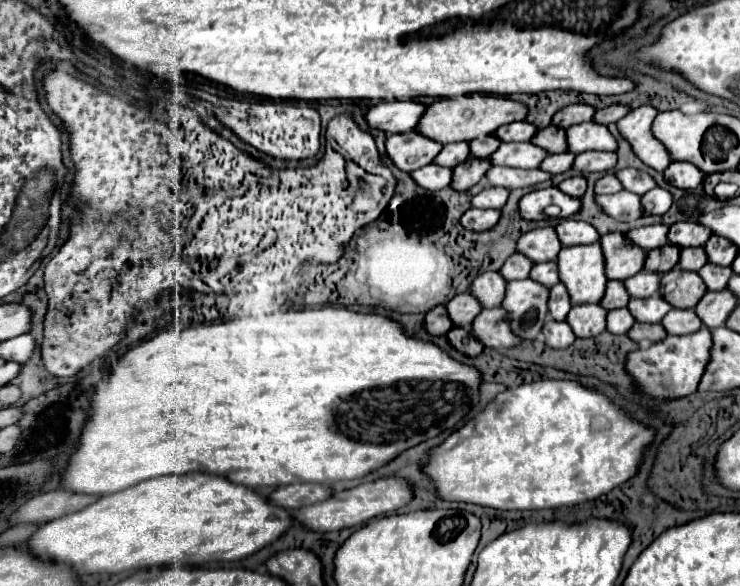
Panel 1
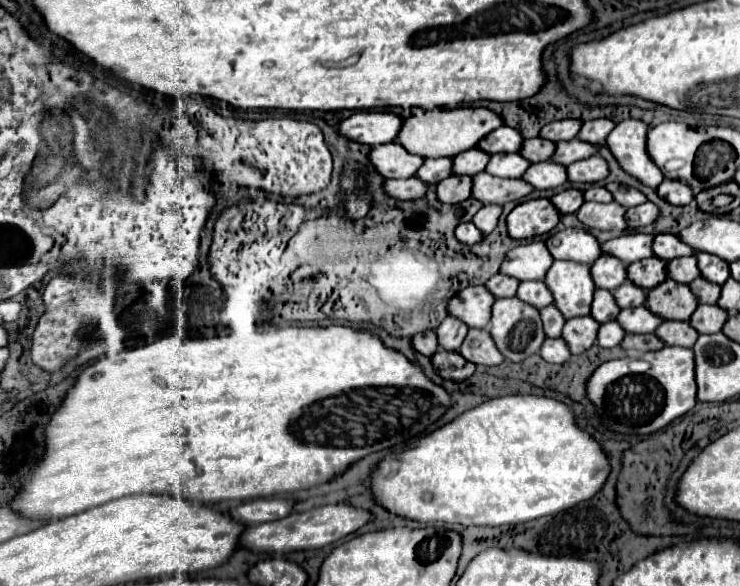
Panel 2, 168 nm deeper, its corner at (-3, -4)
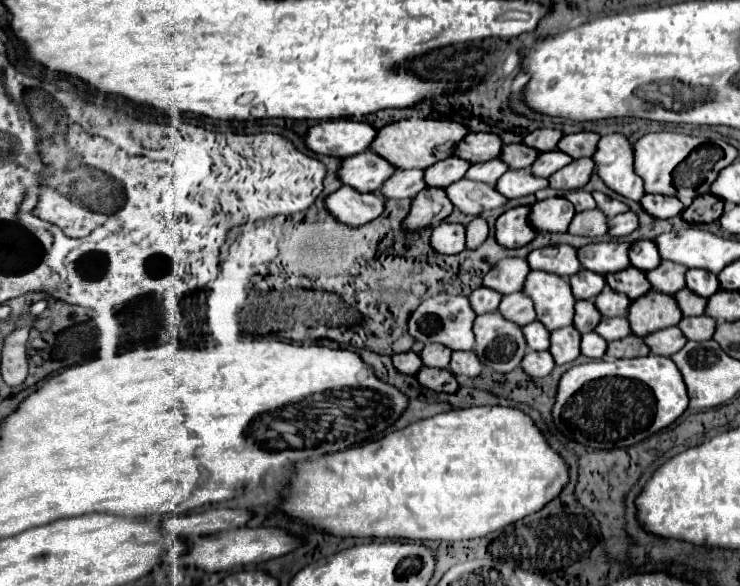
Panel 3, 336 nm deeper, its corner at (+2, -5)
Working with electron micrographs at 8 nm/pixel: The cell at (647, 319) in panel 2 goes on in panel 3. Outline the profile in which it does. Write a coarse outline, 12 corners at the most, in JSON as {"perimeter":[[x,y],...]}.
{"perimeter":[[626,316],[602,318],[596,332],[612,342],[630,336]]}

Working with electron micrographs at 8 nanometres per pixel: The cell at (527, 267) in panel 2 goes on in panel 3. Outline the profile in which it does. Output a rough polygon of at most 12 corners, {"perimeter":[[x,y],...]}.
{"perimeter":[[504,258],[482,284],[500,294],[522,290],[526,258]]}

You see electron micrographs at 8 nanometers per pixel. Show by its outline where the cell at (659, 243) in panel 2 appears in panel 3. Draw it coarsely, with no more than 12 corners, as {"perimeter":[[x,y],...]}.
{"perimeter":[[638,240],[630,248],[630,264],[642,272],[660,264],[654,240]]}

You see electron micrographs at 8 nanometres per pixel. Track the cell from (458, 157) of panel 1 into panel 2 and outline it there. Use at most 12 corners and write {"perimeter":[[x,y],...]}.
{"perimeter":[[425,159],[417,179],[435,187],[449,177],[451,159]]}

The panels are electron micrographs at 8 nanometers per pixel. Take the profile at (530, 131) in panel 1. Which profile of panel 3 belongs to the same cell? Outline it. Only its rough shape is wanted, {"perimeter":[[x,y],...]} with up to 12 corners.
{"perimeter":[[470,132],[456,156],[476,164],[498,158],[498,134]]}

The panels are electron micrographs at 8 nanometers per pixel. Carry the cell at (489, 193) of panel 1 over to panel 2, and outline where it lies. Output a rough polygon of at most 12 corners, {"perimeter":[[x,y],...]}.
{"perimeter":[[485,205],[471,221],[483,235],[497,227],[501,205]]}

